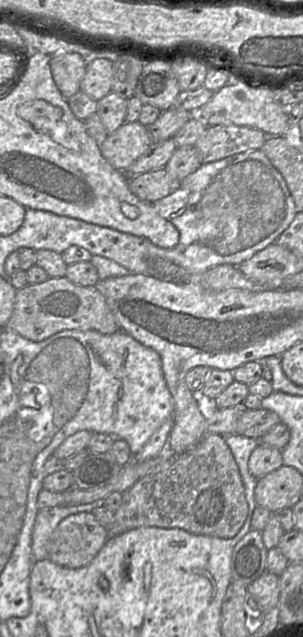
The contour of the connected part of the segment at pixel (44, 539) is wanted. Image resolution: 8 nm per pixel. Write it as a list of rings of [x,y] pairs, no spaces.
[[[105,500],[80,505],[61,505],[40,509],[37,513],[32,532],[32,551],[35,561],[48,558],[47,543],[59,523],[69,515],[80,512],[93,512],[105,504]]]

